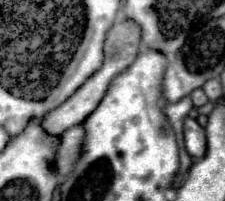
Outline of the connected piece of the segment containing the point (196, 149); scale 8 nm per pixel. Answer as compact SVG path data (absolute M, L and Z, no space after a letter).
M186 118L184 122L184 140L186 140L186 150L192 158L204 156L204 150L206 150L204 128L194 118Z

